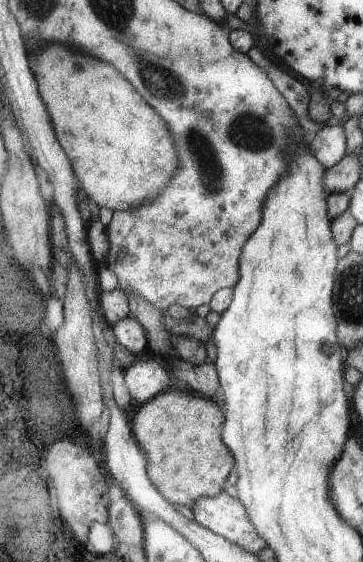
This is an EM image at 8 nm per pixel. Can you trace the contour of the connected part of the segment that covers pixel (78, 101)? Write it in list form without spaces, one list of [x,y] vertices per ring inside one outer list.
[[[59,43],[47,45],[33,55],[31,69],[39,85],[39,95],[47,103],[57,141],[70,159],[73,173],[89,200],[99,208],[128,211],[135,203],[152,200],[161,193],[177,169],[177,151],[165,121],[145,103],[118,69]]]

